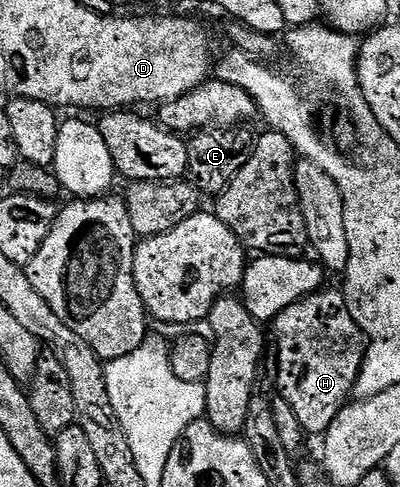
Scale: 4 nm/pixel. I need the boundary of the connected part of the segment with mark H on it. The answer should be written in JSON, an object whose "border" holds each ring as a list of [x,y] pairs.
{"border":[[[324,287],[289,306],[273,322],[279,351],[277,392],[289,402],[308,437],[322,437],[337,414],[352,399],[363,365],[365,337],[357,326],[342,291]]]}

